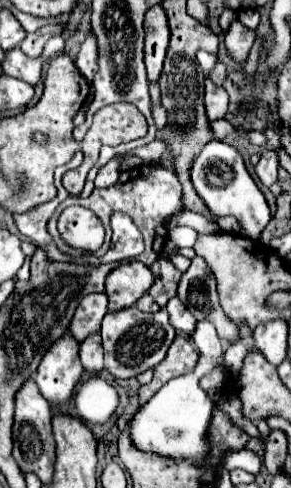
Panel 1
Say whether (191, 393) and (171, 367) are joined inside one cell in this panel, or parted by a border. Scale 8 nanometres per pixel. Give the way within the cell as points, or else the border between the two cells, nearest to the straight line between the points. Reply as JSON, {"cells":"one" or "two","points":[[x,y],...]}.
{"cells":"two","points":[[139,407],[145,406],[149,399],[168,380],[193,373]]}

